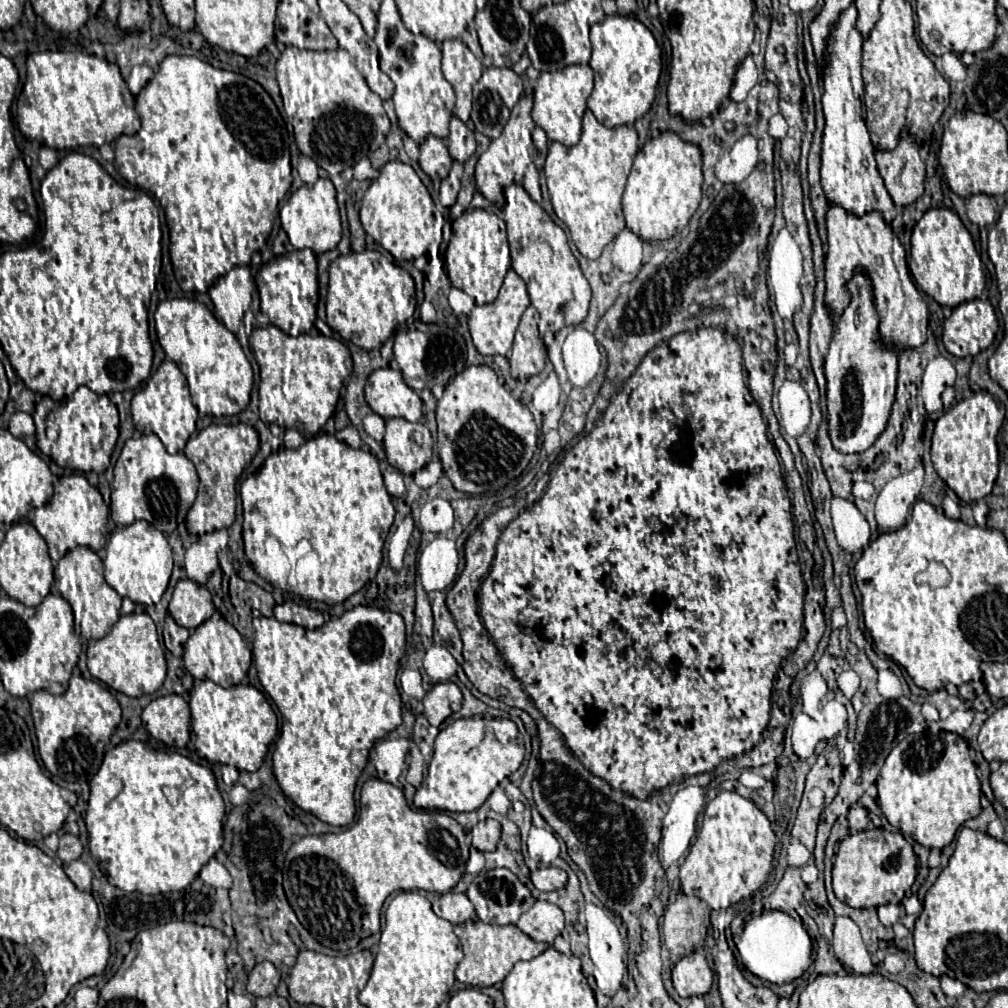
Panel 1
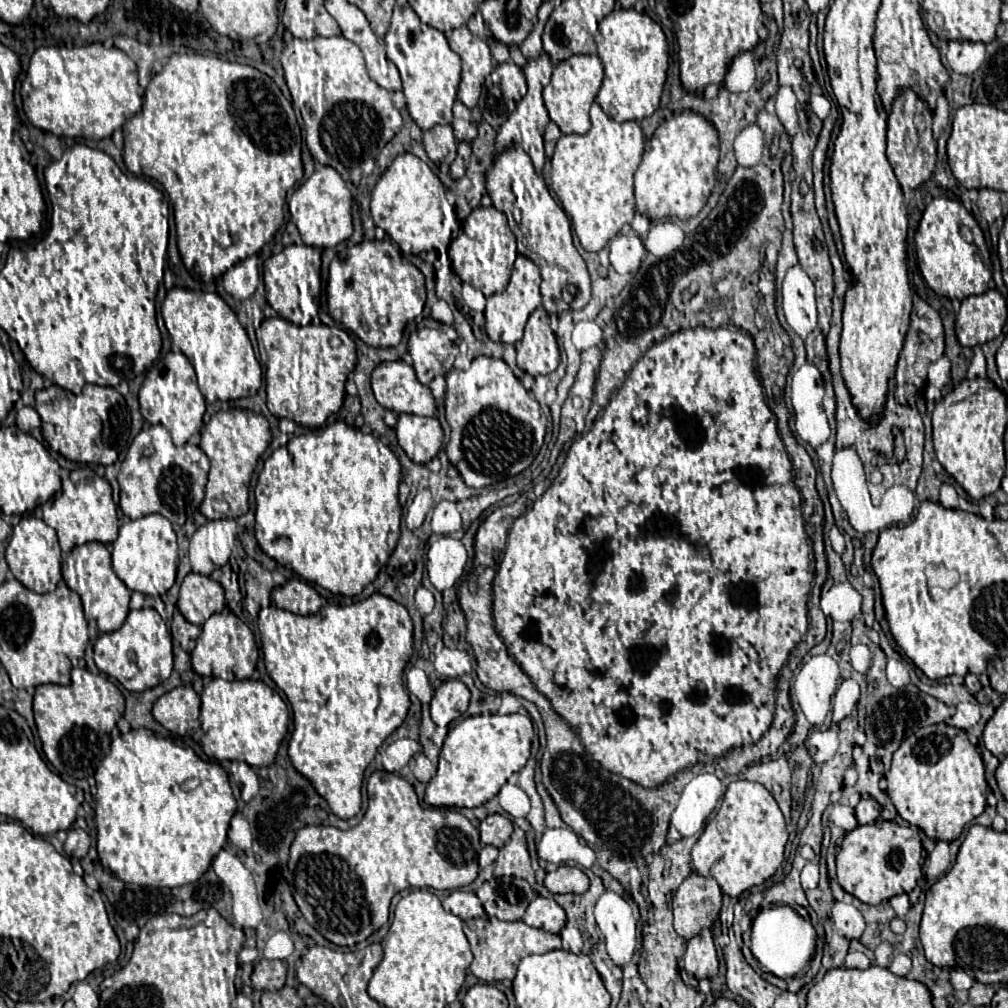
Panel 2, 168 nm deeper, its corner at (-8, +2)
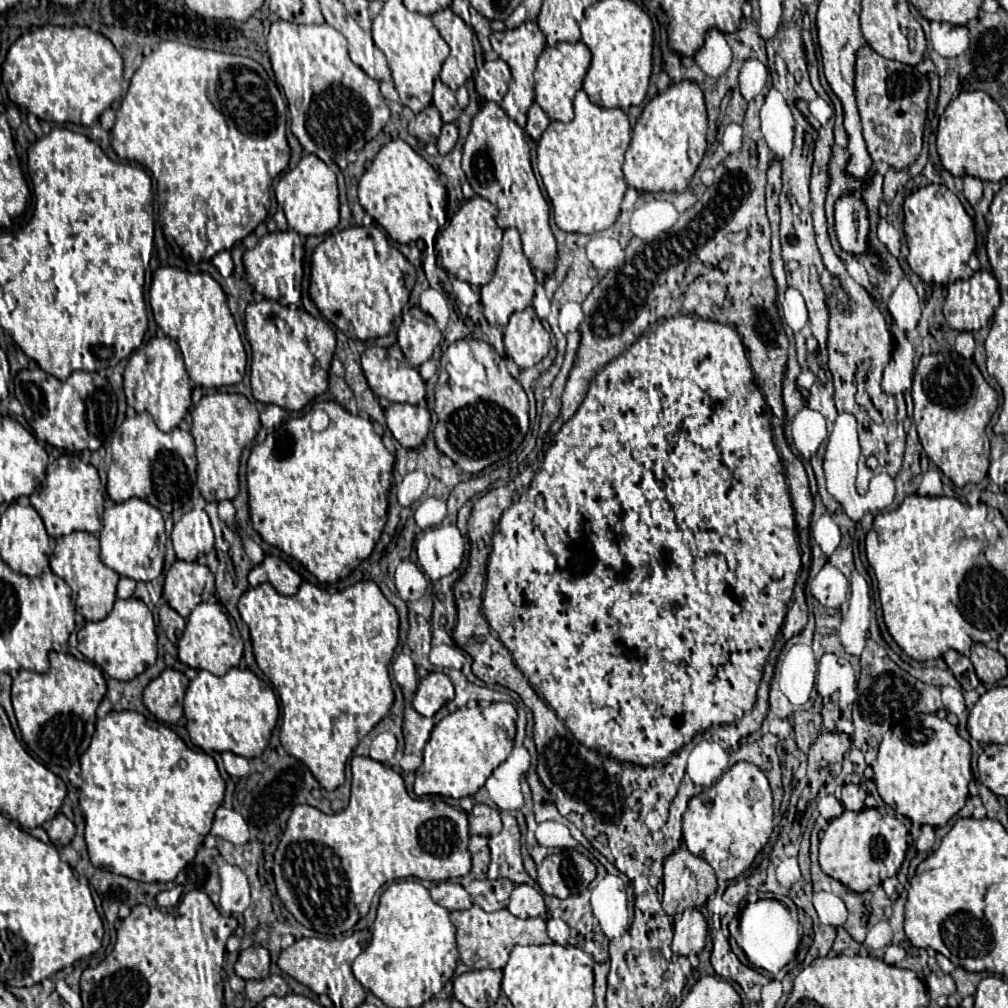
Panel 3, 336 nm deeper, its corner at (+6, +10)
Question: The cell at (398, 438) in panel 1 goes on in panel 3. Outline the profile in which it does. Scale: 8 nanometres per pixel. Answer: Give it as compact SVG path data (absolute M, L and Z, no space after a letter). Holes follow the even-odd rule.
M425 400L416 405L390 404L386 422L394 438L406 448L418 448L430 430L430 412Z

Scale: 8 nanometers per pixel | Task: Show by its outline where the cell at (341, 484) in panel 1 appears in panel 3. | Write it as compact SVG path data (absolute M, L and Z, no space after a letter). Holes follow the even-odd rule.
M330 400L330 402L324 402L322 408L328 412L330 416L330 426L324 430L324 432L314 432L310 428L310 420L308 416L298 416L298 418L290 418L288 422L284 422L276 432L268 434L264 442L256 444L250 452L250 458L248 458L248 494L250 494L250 516L252 516L252 524L254 528L258 530L258 534L262 536L264 542L280 548L284 554L288 556L294 556L308 572L312 572L320 582L338 582L342 578L346 578L364 558L370 556L370 552L374 550L380 534L382 534L382 528L384 528L384 522L386 522L386 510L388 510L388 490L390 490L390 476L392 476L392 470L394 470L394 454L384 446L382 438L374 432L374 426L370 420L362 418L362 416L356 416L356 414L350 414L342 404Z

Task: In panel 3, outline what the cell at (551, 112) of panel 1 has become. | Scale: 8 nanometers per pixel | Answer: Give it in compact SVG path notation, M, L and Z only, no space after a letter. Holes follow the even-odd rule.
M558 42L556 46L546 46L542 56L538 58L538 66L534 72L536 80L536 102L546 112L550 120L570 122L574 118L574 96L582 88L582 80L590 66L590 50L584 42Z

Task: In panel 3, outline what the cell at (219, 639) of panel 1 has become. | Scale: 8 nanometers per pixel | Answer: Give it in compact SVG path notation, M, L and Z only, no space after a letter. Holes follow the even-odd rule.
M202 602L190 612L186 620L186 630L182 632L182 638L178 640L178 654L186 666L194 670L208 670L216 676L222 676L230 668L238 666L242 658L242 638L238 636L226 612L222 610L222 604Z

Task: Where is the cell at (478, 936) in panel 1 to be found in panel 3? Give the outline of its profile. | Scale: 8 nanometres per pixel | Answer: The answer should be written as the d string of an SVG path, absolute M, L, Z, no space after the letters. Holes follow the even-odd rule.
M474 904L468 910L452 912L450 920L458 928L456 940L458 940L460 960L472 970L504 968L508 962L508 954L518 944L550 944L552 942L546 934L546 920L544 918L522 920L522 918L510 914L506 908L502 908L498 912L484 912L480 906Z

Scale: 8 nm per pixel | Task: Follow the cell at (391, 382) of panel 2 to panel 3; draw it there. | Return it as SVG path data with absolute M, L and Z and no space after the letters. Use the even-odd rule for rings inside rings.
M380 346L366 348L366 352L362 354L362 370L366 374L370 390L378 398L386 398L390 402L402 402L402 404L418 404L426 396L424 380L420 378L418 370L412 368L406 362L402 350L396 348L396 346L390 346L390 348L380 348Z

